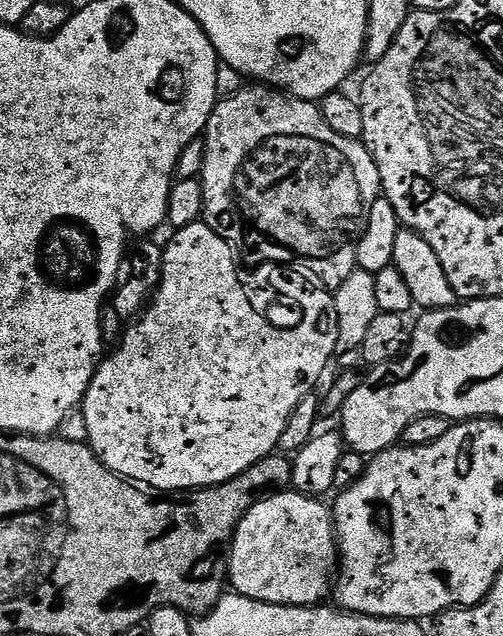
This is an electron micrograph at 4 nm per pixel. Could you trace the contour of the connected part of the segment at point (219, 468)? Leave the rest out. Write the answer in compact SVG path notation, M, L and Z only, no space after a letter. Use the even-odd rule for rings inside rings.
M205 221L191 224L172 236L174 238L165 250L165 263L161 266L161 287L158 290L156 287L155 297L148 309L124 331L121 343L110 353L113 355L110 358L108 355L98 366L83 403L88 445L93 447L97 459L108 470L113 470L122 478L153 492L188 492L206 486L218 486L274 453L280 447L283 428L287 428L291 412L295 412L297 405L314 393L317 381L324 376L325 369L329 366L329 357L337 354L336 341L339 340L339 313L336 306L329 306L329 314L321 314L321 322L317 322L317 314L308 314L309 322L298 321L290 330L272 326L253 307L253 302L237 275L238 259L235 257L234 247L230 246L227 240L223 240L223 236L216 234Z

